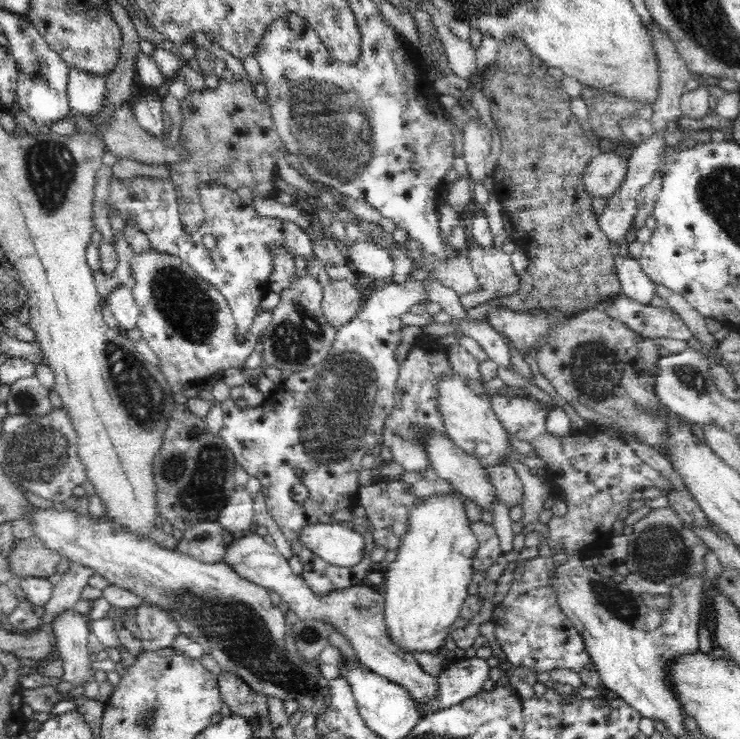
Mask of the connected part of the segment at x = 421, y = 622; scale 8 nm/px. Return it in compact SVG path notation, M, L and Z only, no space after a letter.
M460 493L441 494L424 497L424 500L411 510L410 526L400 541L396 559L389 562L384 574L383 595L385 598L384 620L388 637L393 644L412 656L414 650L424 650L432 655L439 652L438 646L450 636L450 626L459 618L461 606L468 596L468 584L472 582L473 555L479 546L478 539L470 529L470 519L466 514L466 500Z

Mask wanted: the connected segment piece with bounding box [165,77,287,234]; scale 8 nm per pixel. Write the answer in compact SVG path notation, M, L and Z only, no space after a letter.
M250 77L247 80L235 78L234 82L228 82L222 78L215 89L191 91L181 102L183 125L179 135L179 145L189 153L181 161L165 164L165 167L170 173L169 179L172 180L175 187L181 222L187 234L194 234L200 230L206 220L199 196L199 189L203 183L217 183L234 191L241 187L250 187L253 195L261 198L275 198L276 193L279 192L273 180L277 175L276 160L284 157L287 150L274 126L271 103L267 98L266 101L260 102L255 97L254 85L252 85Z

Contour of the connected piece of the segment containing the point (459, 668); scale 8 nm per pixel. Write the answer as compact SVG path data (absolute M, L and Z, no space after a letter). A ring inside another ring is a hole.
M478 656L465 659L450 658L446 670L436 676L436 681L440 684L436 698L422 704L420 713L430 715L478 696L484 690L484 682L489 679L490 669L488 663Z

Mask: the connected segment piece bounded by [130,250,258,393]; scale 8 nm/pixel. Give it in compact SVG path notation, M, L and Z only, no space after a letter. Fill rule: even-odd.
M145 251L140 255L134 255L133 252L130 266L133 276L132 294L140 312L137 328L142 334L141 339L147 342L160 360L159 369L173 393L181 393L183 389L201 383L208 377L216 379L222 371L230 368L245 368L246 358L254 352L258 338L249 333L238 338L230 305L216 287L208 284L188 264L170 254L160 254L159 251Z

